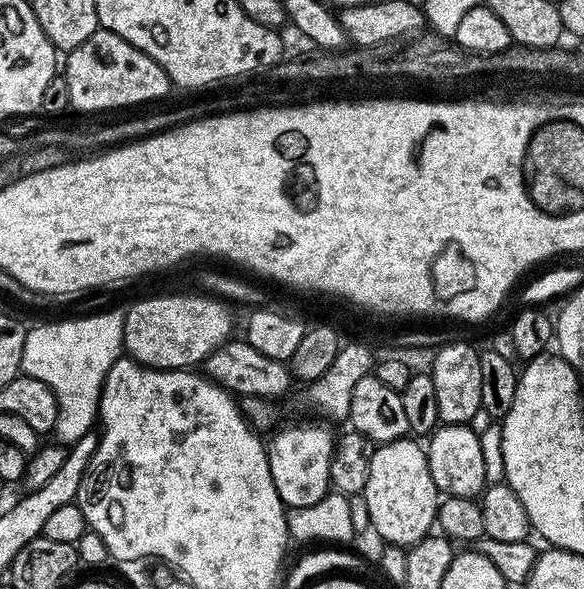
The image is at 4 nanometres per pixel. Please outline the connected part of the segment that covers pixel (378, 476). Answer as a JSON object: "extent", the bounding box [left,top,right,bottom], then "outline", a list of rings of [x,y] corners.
{"extent":[361,440,440,547],"outline":[[[418,440],[384,441],[376,448],[361,501],[367,504],[367,517],[386,544],[410,547],[428,536],[436,524],[440,500],[439,488],[429,475],[427,450]]]}

